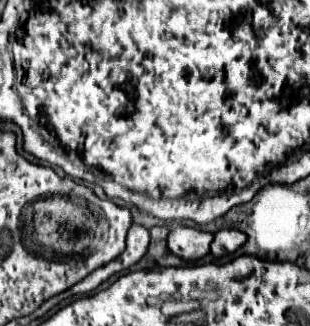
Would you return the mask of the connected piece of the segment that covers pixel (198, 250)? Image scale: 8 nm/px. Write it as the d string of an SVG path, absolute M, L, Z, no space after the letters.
M177 226L169 232L169 250L183 260L199 260L209 254L211 240L213 240L213 234L209 232Z

